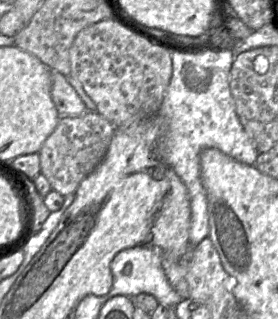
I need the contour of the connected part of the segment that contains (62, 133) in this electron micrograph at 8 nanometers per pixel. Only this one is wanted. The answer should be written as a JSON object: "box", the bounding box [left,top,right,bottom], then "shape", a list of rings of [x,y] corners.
{"box":[38,112,115,197],"shape":[[[86,112],[77,117],[60,117],[55,130],[38,153],[40,172],[52,190],[63,197],[74,194],[81,181],[90,175],[106,156],[114,132],[115,126],[97,112]]]}

